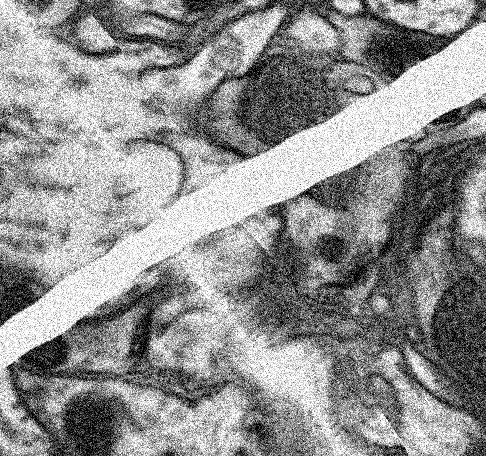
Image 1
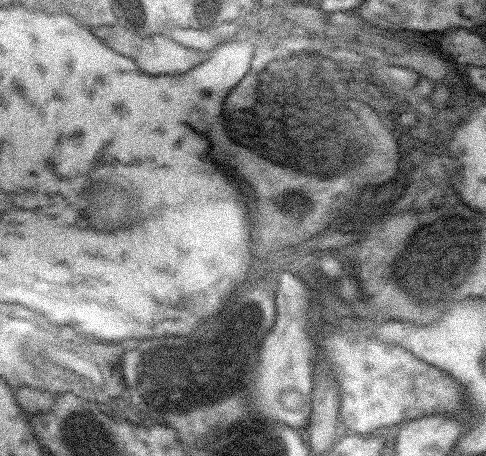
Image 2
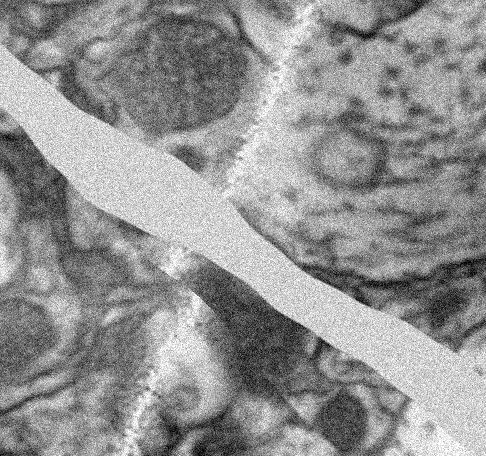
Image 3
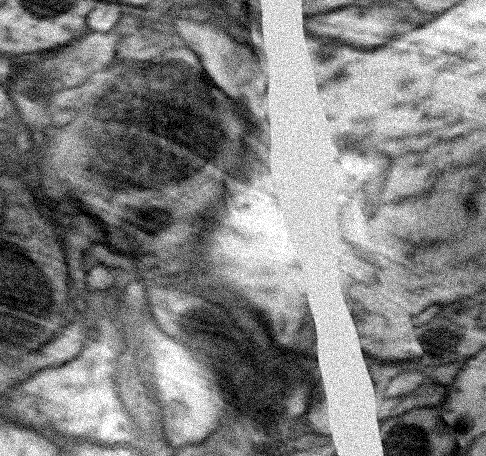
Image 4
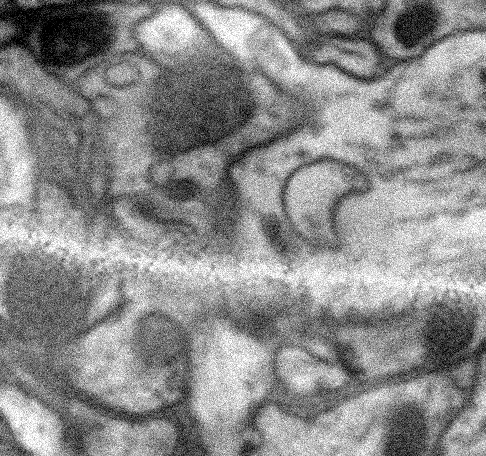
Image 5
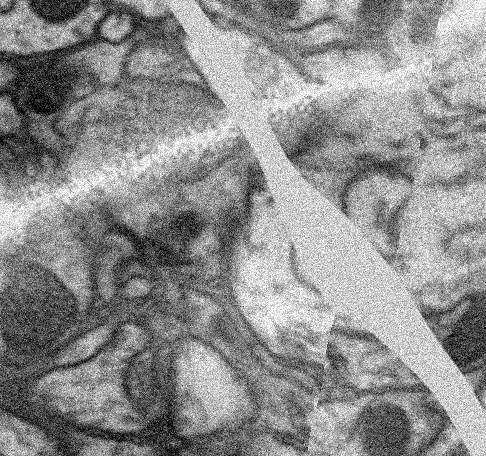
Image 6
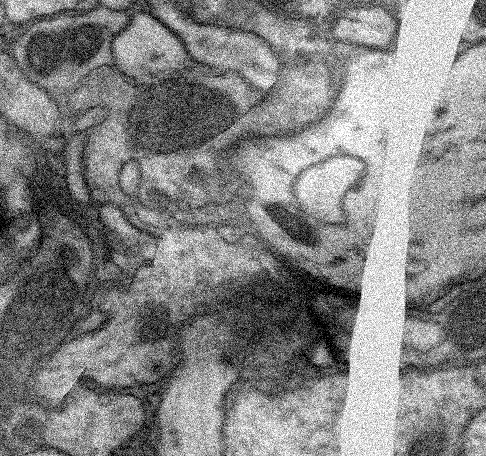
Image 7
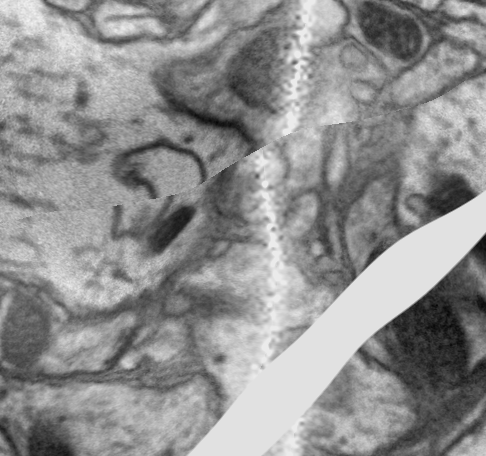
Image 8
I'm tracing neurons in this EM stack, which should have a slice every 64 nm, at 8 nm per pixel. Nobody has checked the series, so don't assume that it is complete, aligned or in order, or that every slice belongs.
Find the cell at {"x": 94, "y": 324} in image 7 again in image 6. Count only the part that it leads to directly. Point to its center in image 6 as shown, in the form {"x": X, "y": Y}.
{"x": 93, "y": 342}

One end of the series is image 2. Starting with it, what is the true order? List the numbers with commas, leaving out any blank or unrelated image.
2, 3, 4, 6, 1, 5, 8, 7

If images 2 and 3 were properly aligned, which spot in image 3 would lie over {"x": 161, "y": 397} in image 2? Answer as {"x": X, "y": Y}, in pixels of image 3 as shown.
{"x": 278, "y": 363}

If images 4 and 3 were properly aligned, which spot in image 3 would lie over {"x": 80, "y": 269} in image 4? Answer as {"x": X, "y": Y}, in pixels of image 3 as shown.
{"x": 96, "y": 311}

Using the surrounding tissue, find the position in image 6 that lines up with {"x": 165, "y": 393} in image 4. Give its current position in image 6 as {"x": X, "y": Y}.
{"x": 175, "y": 386}

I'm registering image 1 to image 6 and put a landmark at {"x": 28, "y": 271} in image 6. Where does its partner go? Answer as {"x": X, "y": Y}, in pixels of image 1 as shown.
{"x": 469, "y": 286}

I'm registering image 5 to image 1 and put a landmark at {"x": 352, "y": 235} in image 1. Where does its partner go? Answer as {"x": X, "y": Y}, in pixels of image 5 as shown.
{"x": 152, "y": 182}

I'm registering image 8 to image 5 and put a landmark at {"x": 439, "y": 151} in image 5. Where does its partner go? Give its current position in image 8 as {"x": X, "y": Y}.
{"x": 34, "y": 117}

